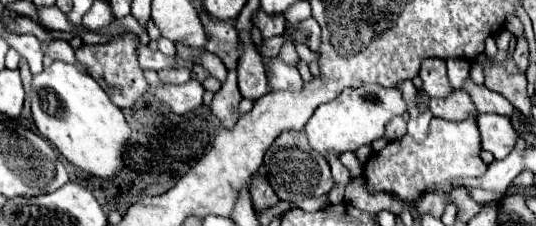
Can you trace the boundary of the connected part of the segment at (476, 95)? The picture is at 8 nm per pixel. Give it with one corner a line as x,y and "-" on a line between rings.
467,79
467,81
463,83
463,89
471,95
471,99
475,101
479,113
499,113
499,115
511,117
513,111
515,111
515,107
513,107
505,97
489,91
487,87
473,85
471,79

